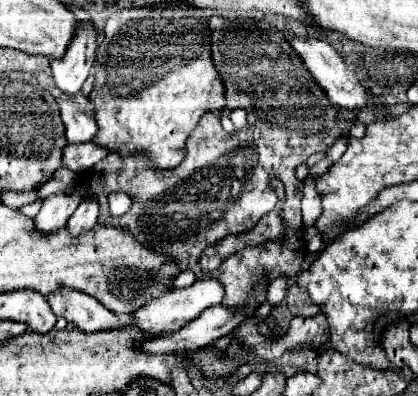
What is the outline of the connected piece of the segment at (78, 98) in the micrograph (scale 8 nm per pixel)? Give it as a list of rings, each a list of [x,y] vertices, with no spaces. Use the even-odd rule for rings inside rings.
[[[39,72],[39,74],[35,74],[35,78],[37,78],[39,86],[45,88],[47,92],[51,92],[57,98],[57,102],[59,102],[59,108],[63,112],[61,120],[65,124],[67,144],[89,142],[95,136],[95,132],[97,132],[93,102],[87,96],[83,96],[81,92],[75,94],[75,96],[69,96],[69,94],[61,92],[55,86],[53,76],[47,74],[47,72]]]

